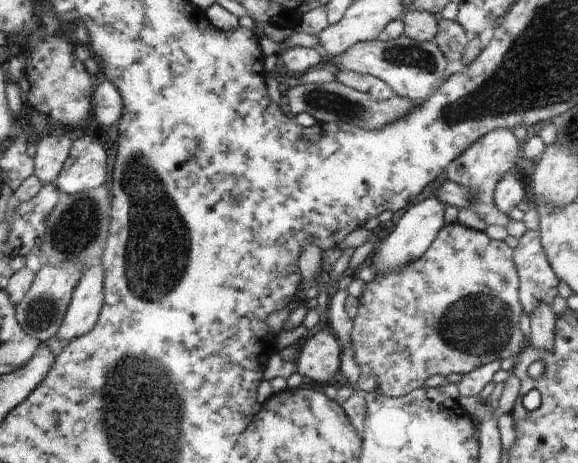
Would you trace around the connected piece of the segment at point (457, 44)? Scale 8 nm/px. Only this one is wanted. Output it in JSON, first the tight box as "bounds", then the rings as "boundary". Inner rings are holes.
{"bounds":[432,20,470,61],"boundary":[[[438,20],[438,30],[432,42],[443,52],[448,61],[459,61],[468,47],[470,35],[455,20]]]}

